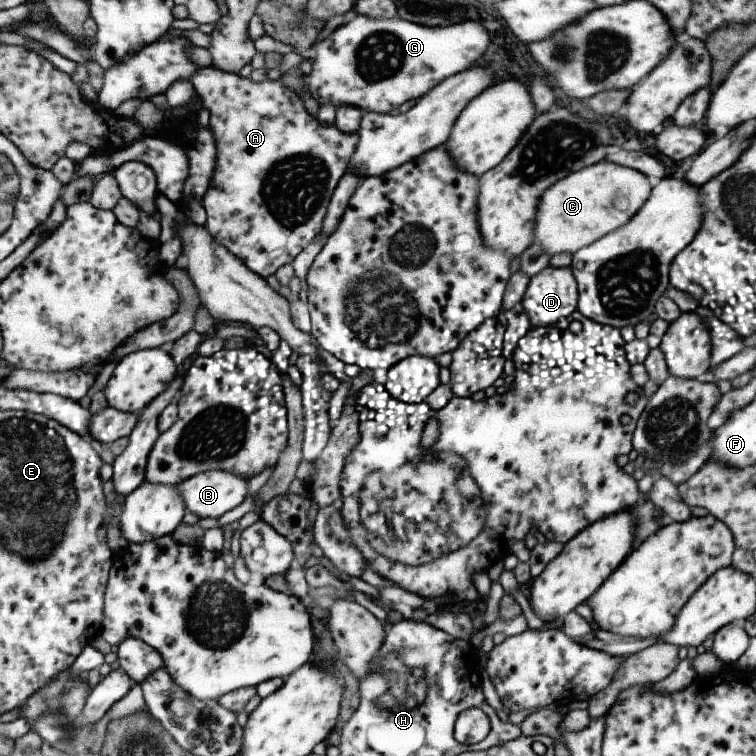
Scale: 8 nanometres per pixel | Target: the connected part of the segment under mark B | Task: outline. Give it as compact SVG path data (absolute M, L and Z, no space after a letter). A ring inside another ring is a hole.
M208 470L177 484L186 513L198 518L220 518L244 502L248 480L224 472Z

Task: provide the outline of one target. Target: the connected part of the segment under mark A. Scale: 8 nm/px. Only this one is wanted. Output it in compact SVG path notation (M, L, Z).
M210 66L200 67L198 74L192 76L191 83L195 88L195 92L200 96L203 108L208 110L209 127L212 130L212 134L214 134L214 142L216 142L216 168L214 168L214 176L216 178L212 180L212 186L206 190L206 194L202 196L201 200L202 206L206 210L207 218L204 228L208 230L208 234L212 236L216 244L222 244L234 256L243 260L250 270L266 279L270 274L275 274L280 266L294 262L296 256L321 233L322 222L324 222L324 216L328 212L332 193L339 180L344 176L348 164L350 164L352 154L356 152L360 136L358 136L358 132L354 132L354 134L340 132L336 128L335 123L322 125L316 115L314 116L306 110L303 100L298 96L297 88L284 86L280 79L276 81L267 79L262 82L255 82L250 77L245 78L232 72L222 72L218 68Z

